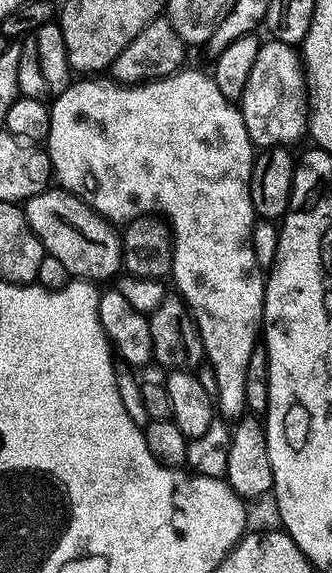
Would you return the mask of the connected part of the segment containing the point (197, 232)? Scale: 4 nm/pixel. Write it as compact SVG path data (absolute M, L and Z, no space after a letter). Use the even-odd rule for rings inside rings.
M180 69L168 78L158 78L155 82L145 82L137 86L124 86L114 81L107 82L79 82L72 81L50 103L51 127L45 141L45 151L51 158L53 178L62 189L76 194L83 201L90 204L94 210L104 218L115 224L127 224L132 218L143 214L158 212L170 223L171 233L174 237L174 254L171 260L170 277L175 277L175 286L184 302L187 303L199 327L199 335L203 341L203 353L206 361L211 362L214 375L217 378L217 390L213 395L217 403L218 413L224 414L232 420L243 418L248 409L245 396L245 372L249 363L249 356L261 338L263 325L263 288L265 285L265 270L258 266L254 255L251 234L257 223L257 215L251 203L251 166L255 163L256 151L249 132L243 123L243 111L234 102L228 102L221 96L221 88L217 88L214 77L210 73L202 74L199 70Z

